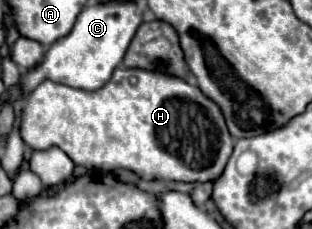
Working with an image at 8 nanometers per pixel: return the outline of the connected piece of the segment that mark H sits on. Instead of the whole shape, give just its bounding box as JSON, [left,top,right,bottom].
[20,70,232,182]

